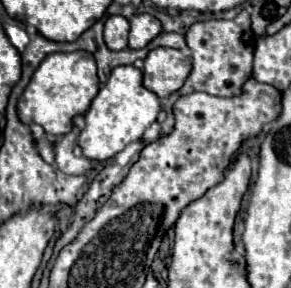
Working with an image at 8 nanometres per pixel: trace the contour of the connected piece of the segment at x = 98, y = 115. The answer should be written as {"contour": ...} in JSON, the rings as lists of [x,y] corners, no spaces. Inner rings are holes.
{"contour":[[[133,65],[115,67],[85,113],[85,129],[79,135],[79,147],[87,159],[107,161],[123,151],[129,143],[141,141],[143,131],[157,121],[159,97],[141,85],[143,73]]]}

